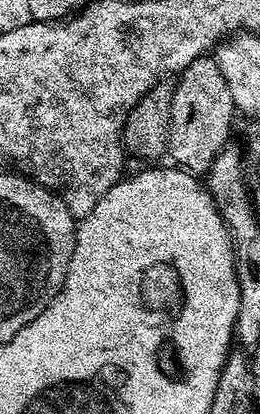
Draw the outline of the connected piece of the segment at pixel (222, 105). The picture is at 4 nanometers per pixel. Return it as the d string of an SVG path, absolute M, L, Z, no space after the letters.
M214 56L198 57L189 67L178 74L173 95L171 116L171 147L169 157L178 168L196 175L206 174L213 159L232 140L231 120L237 117L233 95L221 67L217 67Z

